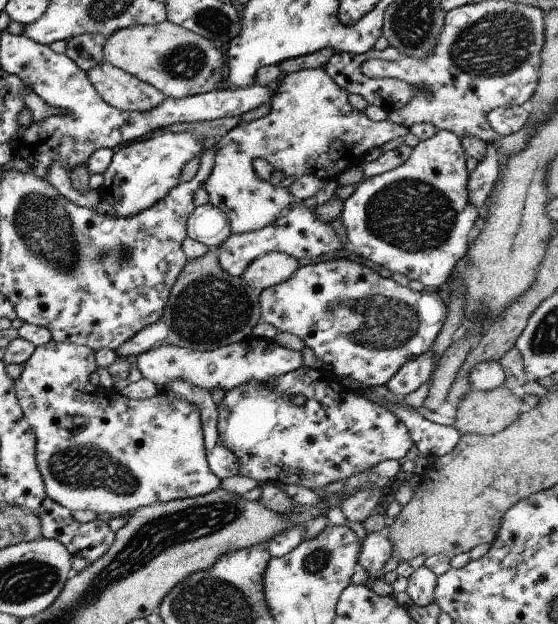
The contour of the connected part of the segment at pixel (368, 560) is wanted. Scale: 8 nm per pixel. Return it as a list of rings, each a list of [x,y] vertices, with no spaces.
[[[384,532],[368,533],[363,538],[357,563],[368,572],[368,580],[371,585],[368,587],[372,593],[380,597],[392,595],[392,585],[384,581],[382,567],[391,557],[392,545],[386,539]]]

